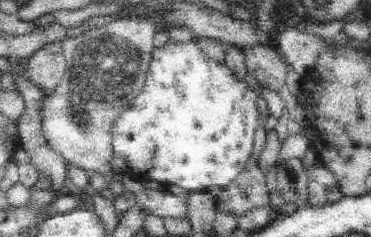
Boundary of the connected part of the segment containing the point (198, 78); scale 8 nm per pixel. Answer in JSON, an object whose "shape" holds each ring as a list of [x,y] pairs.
{"shape":[[[158,41],[153,48],[153,62],[149,64],[148,76],[145,79],[143,90],[134,98],[130,110],[119,113],[112,124],[113,154],[114,156],[117,154],[124,156],[128,168],[127,173],[134,176],[135,180],[140,180],[141,183],[157,182],[163,188],[166,188],[168,184],[175,184],[175,186],[188,191],[205,191],[211,186],[226,189],[245,168],[247,160],[251,156],[251,150],[253,150],[255,132],[257,132],[259,124],[264,122],[257,109],[257,98],[259,97],[260,93],[252,90],[244,79],[237,79],[235,73],[225,63],[219,64],[217,60],[209,58],[205,52],[201,51],[201,47],[196,42],[173,42],[172,44],[166,41]]]}

